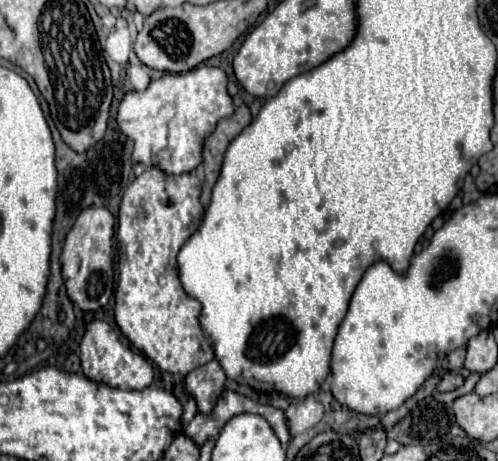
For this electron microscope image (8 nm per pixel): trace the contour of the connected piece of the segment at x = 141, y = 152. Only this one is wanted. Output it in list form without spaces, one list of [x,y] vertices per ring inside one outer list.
[[[206,64],[184,74],[162,74],[144,92],[128,92],[118,106],[118,128],[134,142],[132,160],[146,168],[158,166],[168,174],[192,172],[202,162],[202,144],[220,118],[234,114],[232,98],[226,92],[226,74]]]

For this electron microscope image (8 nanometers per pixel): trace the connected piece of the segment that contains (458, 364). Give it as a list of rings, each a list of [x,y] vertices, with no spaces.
[[[458,348],[454,352],[448,354],[446,358],[446,364],[450,370],[460,370],[464,366],[464,356],[466,356],[466,348]]]

